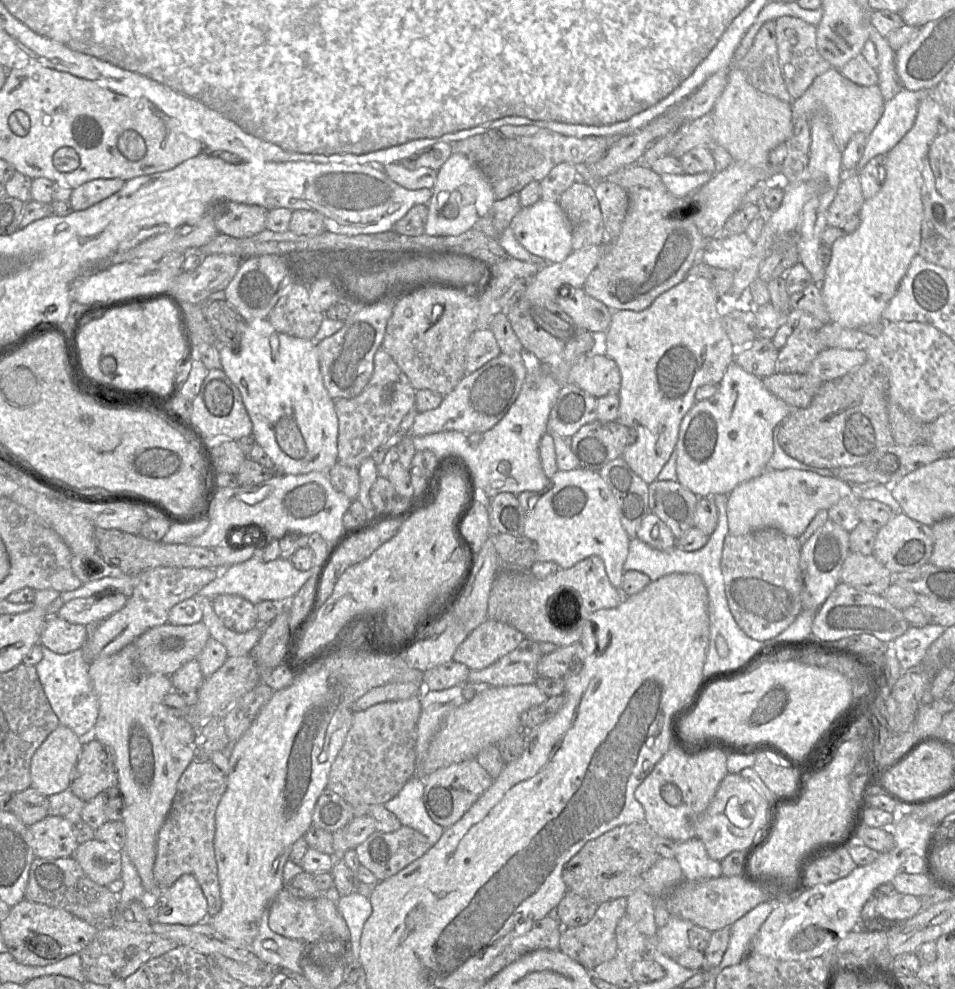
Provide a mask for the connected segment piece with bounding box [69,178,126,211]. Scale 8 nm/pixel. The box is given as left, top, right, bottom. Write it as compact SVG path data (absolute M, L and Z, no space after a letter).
M98 178L72 190L70 204L74 211L81 211L118 192L125 184L120 178Z

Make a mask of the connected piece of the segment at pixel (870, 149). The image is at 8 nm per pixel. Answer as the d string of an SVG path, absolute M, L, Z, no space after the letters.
M902 88L900 92L884 103L884 112L879 121L869 134L868 142L863 155L857 165L857 172L864 167L871 159L878 155L886 155L912 128L918 106L923 98L929 95L930 90L910 91Z

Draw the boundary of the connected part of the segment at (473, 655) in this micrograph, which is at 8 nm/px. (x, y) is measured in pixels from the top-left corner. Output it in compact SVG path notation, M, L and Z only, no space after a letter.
M487 619L457 647L453 661L465 664L470 670L481 670L512 652L524 639L514 627Z

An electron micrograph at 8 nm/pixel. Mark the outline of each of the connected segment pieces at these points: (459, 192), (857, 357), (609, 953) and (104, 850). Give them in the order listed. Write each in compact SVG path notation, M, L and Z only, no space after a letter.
M452 153L437 172L433 195L428 202L424 233L430 236L457 236L477 224L495 202L492 185L486 175L465 155Z
M827 348L817 355L805 374L826 382L847 374L866 361L865 350Z
M619 897L598 905L593 918L585 925L563 928L559 941L559 950L571 959L580 963L589 971L599 964L618 956L616 928L626 914L627 898Z
M96 839L79 844L73 858L95 883L108 886L121 878L121 851L118 847Z

